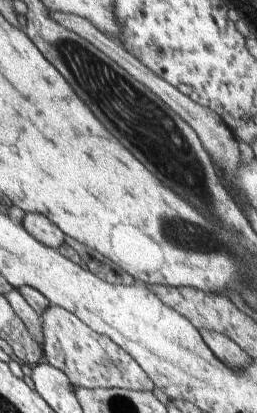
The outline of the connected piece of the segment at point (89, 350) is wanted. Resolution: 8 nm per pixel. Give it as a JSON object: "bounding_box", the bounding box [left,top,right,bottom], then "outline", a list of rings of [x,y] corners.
{"bounding_box":[40,303,154,390],"outline":[[[53,303],[42,311],[40,320],[44,333],[44,360],[63,371],[75,388],[153,390],[154,381],[128,350],[117,345],[112,338],[90,328],[73,312]]]}

